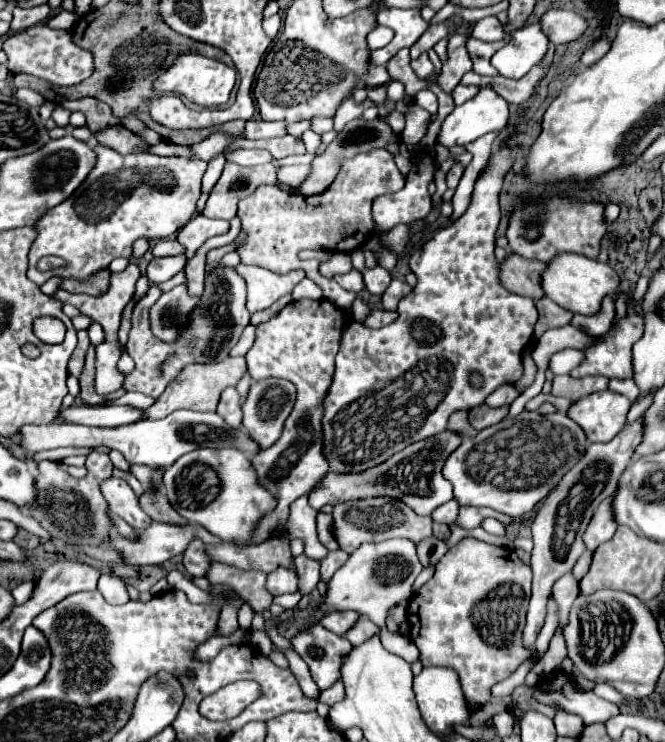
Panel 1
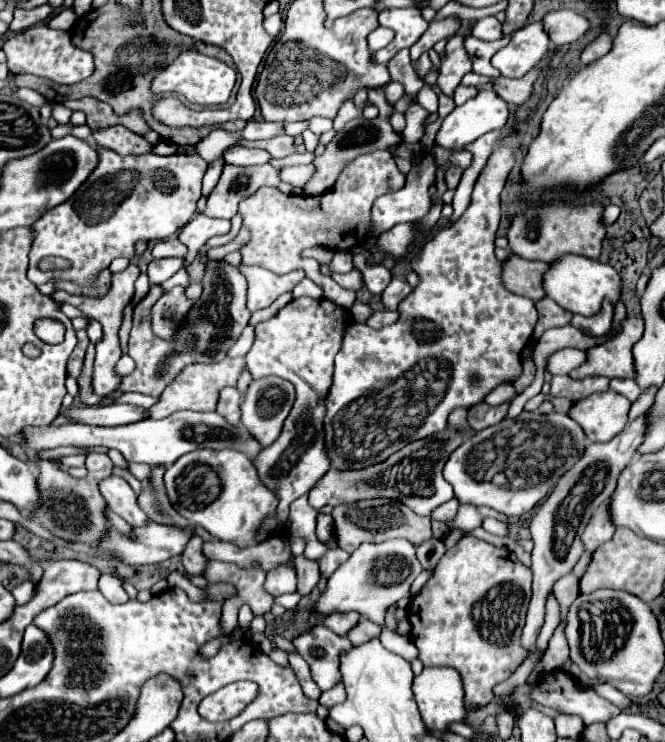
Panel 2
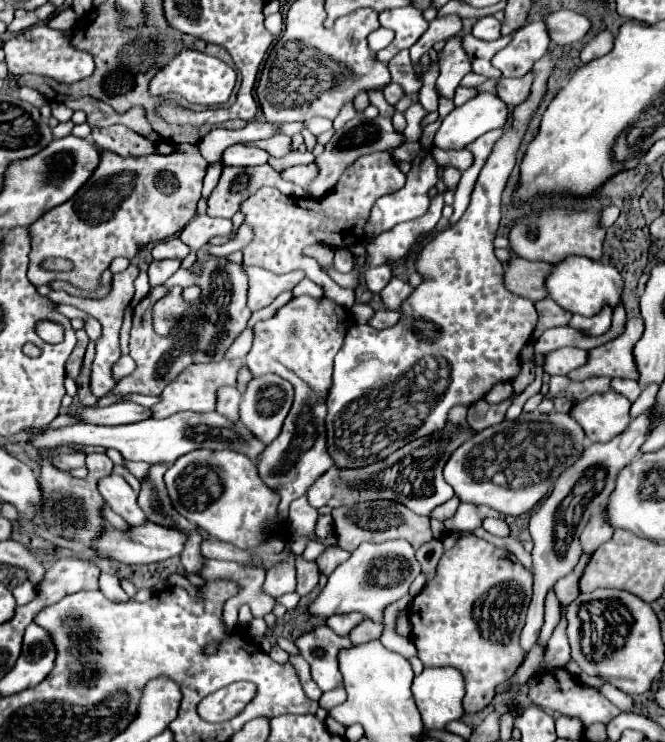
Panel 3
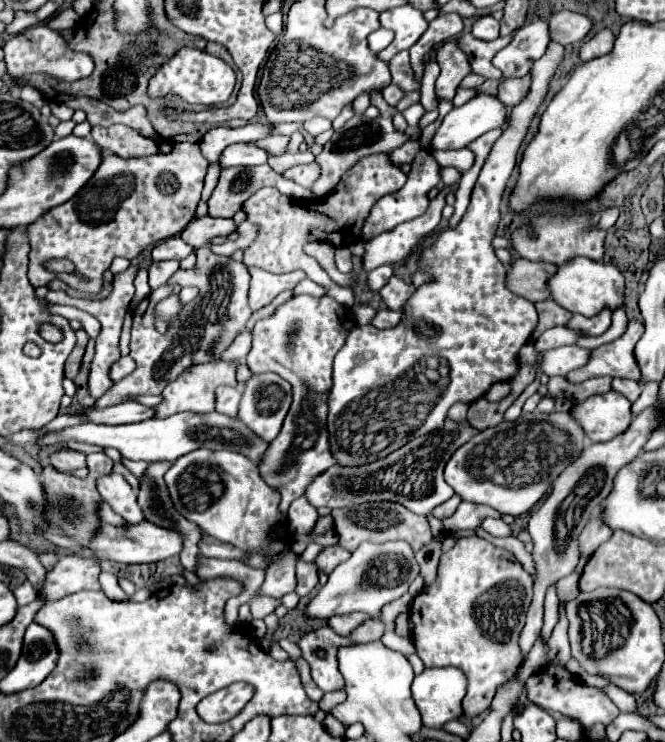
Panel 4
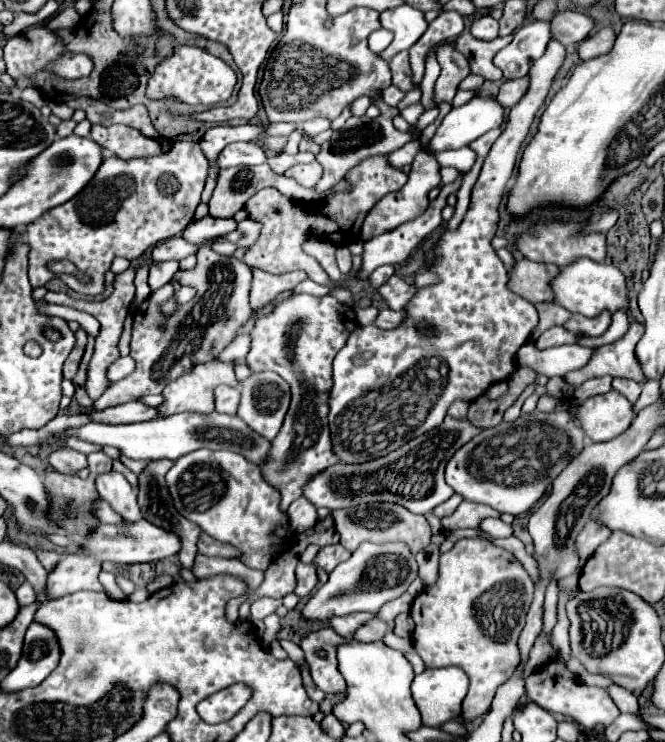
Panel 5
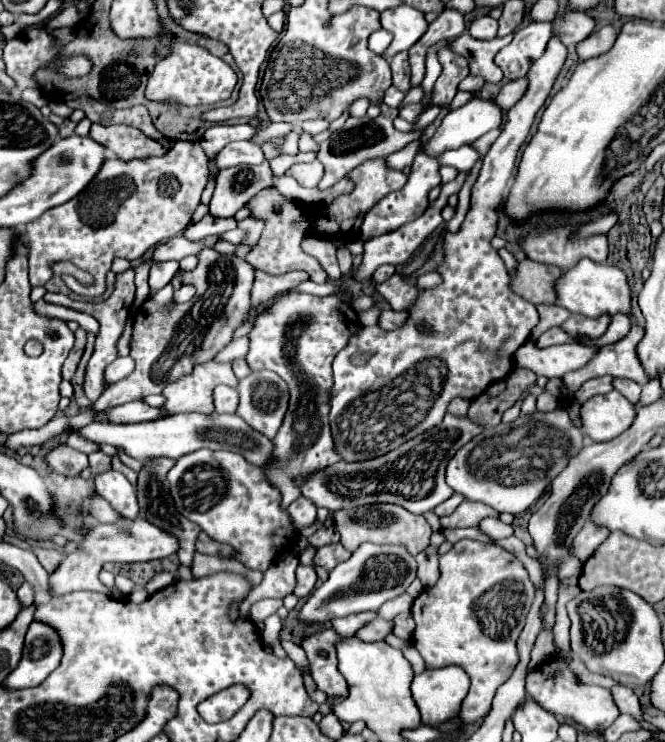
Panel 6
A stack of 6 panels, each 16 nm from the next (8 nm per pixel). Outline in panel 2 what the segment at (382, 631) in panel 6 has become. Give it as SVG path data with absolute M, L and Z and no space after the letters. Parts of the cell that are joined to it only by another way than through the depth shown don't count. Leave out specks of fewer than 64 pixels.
M362 618L346 636L348 636L348 640L356 646L356 644L362 644L362 642L368 642L370 638L374 638L374 636L378 636L380 634L380 626L378 624L372 624L368 618Z

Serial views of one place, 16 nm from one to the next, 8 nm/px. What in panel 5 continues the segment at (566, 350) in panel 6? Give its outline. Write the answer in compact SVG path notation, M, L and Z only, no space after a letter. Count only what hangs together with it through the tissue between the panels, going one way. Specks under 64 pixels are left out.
M529 340L520 348L516 360L518 367L530 366L538 374L548 378L552 376L566 376L566 372L582 368L592 356L590 348L582 348L576 344L570 346L556 346L550 350L536 350L533 341Z

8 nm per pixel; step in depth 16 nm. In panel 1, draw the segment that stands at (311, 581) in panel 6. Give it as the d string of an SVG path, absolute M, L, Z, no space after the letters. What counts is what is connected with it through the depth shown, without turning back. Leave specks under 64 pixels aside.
M302 554L294 558L294 564L298 570L298 590L302 594L310 594L320 582L320 562Z

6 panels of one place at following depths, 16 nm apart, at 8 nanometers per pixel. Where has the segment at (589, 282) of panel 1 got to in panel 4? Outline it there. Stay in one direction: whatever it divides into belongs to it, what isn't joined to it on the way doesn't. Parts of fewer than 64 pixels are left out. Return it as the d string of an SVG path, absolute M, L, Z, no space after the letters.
M570 258L556 266L556 272L548 278L548 290L556 304L582 316L596 316L604 306L610 310L624 306L624 276L618 268L590 258Z

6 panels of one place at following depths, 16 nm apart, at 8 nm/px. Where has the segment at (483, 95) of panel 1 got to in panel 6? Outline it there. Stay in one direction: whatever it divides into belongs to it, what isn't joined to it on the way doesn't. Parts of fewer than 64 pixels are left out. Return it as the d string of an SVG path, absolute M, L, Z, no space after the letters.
M474 96L468 104L450 110L436 134L422 146L422 152L438 156L440 152L460 148L478 140L492 128L500 128L504 122L504 110L490 98Z

